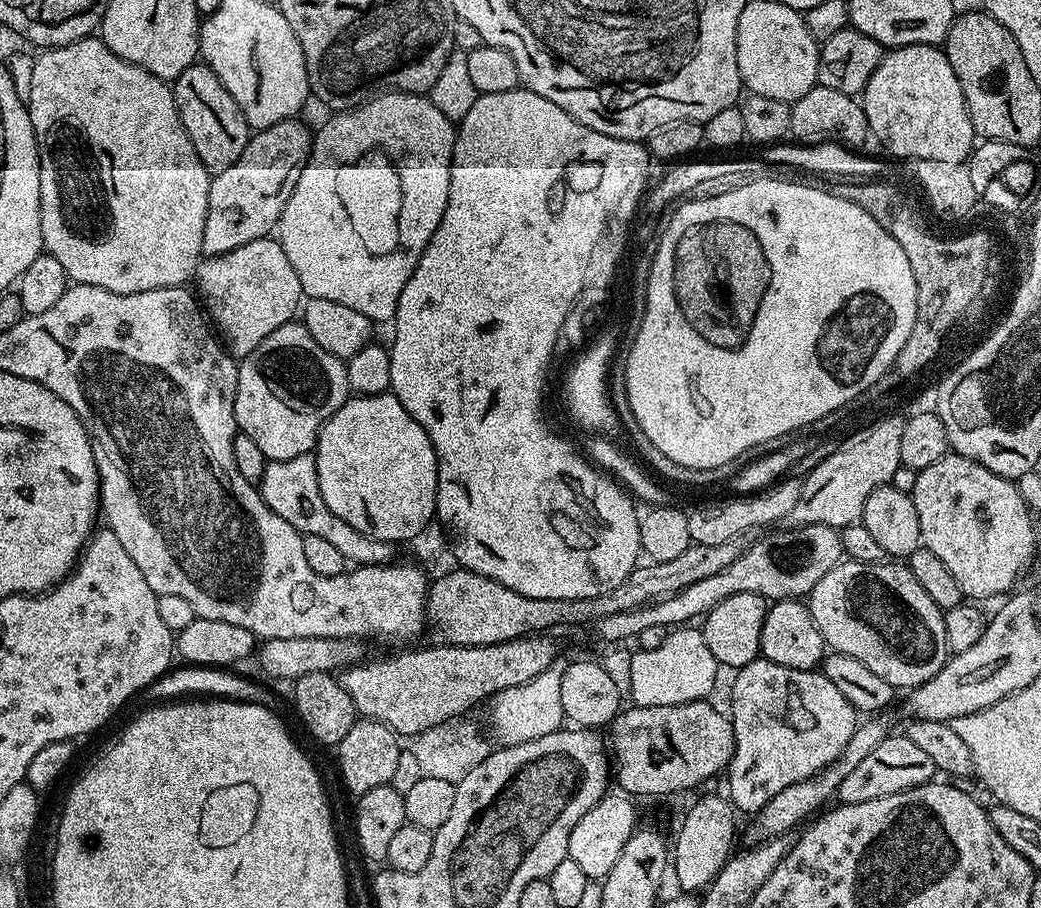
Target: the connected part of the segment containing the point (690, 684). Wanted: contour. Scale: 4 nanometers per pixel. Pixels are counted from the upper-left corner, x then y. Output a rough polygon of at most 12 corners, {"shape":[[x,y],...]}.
{"shape":[[696,626],[636,650],[637,708],[711,697],[718,665]]}

